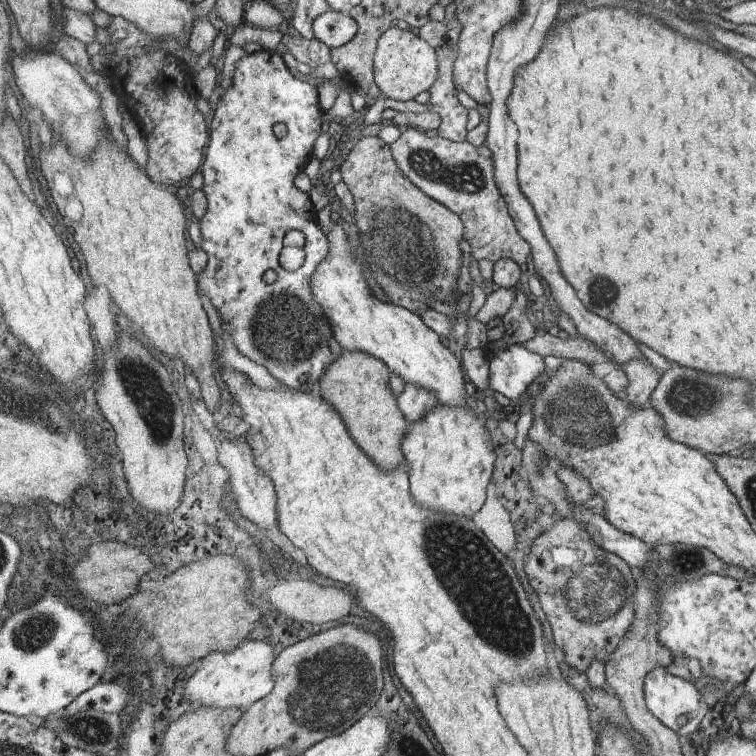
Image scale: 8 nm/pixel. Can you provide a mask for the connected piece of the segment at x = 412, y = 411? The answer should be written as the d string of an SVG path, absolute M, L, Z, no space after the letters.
M406 384L403 392L398 397L398 404L408 419L410 424L423 420L431 410L435 409L438 404L437 394L421 388L421 386L413 386Z

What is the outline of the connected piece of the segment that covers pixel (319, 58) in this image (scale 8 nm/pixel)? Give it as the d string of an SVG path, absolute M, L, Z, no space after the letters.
M284 34L285 53L290 53L300 63L307 64L311 70L316 66L331 60L331 49L315 38L309 40L298 35Z

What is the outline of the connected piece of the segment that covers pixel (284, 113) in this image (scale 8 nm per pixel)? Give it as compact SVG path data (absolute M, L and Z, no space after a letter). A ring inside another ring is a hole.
M262 49L254 54L245 56L244 59L237 62L235 72L232 76L232 84L225 90L221 100L217 102L217 107L214 110L214 116L210 123L209 142L206 149L203 164L203 177L204 177L204 188L203 191L206 193L208 199L208 210L206 214L199 221L199 227L202 233L204 243L202 245L203 250L206 252L208 260L204 271L200 274L200 287L203 289L206 296L210 299L214 308L221 315L221 318L227 324L228 334L234 341L236 348L242 354L253 360L256 364L263 365L268 372L281 383L289 388L295 390L301 390L301 392L309 392L315 388L315 384L321 382L321 378L325 376L325 372L329 369L329 366L333 364L334 354L329 350L329 340L333 337L332 330L327 324L327 317L325 316L325 310L321 308L319 300L315 298L313 292L313 276L316 274L317 268L329 257L331 252L331 242L329 242L328 234L321 232L321 226L319 226L319 220L317 219L317 209L311 198L310 193L303 192L295 186L295 177L305 168L305 165L312 158L313 144L315 140L319 138L319 134L323 132L323 120L321 120L322 107L319 104L319 92L313 84L309 82L303 82L301 78L293 76L291 70L287 68L283 56L278 53L271 52L269 50ZM277 122L283 122L286 124L288 131L285 137L277 138L275 136L275 130L273 126ZM289 230L300 230L305 234L305 248L306 248L306 259L305 264L299 270L285 270L285 267L281 264L280 258L281 253L285 246L283 246L283 240L287 236ZM267 270L275 270L278 277L276 281L269 284L265 282L265 274Z

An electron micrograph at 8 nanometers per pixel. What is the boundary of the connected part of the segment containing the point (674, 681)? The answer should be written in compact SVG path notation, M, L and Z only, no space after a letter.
M668 665L659 666L659 668L655 668L655 670L651 670L647 674L644 686L647 704L653 711L653 714L661 722L664 722L667 728L671 728L673 732L684 737L685 740L689 740L691 735L695 734L693 732L698 730L701 720L707 716L709 707L705 700L703 700L700 690L695 688L694 683L671 674L667 667Z

